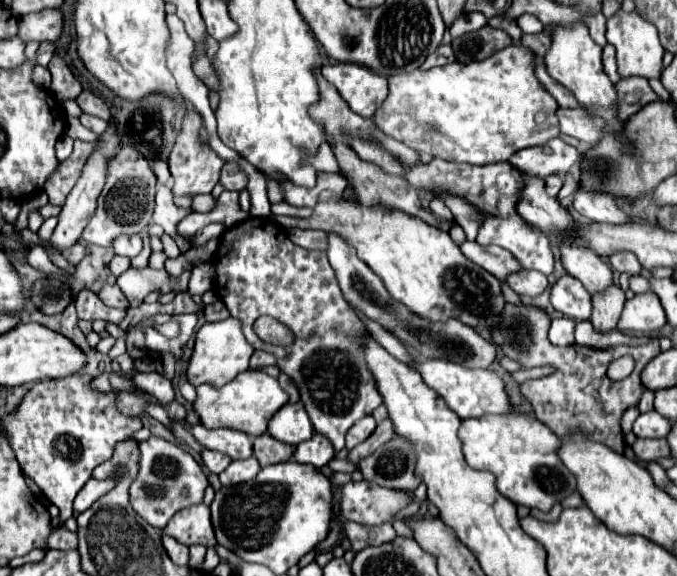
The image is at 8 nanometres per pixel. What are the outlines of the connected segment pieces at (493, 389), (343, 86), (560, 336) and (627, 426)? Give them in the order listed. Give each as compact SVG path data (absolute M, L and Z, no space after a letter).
M416 355L414 359L416 359L418 373L422 375L424 383L428 387L432 387L436 393L440 393L442 399L446 401L446 405L460 419L482 417L488 413L512 413L510 399L504 391L504 383L496 373L492 373L488 369L466 369L448 359L428 359L424 355Z
M326 65L322 67L322 75L338 89L350 109L362 117L374 117L376 109L388 97L388 81L362 65Z
M554 317L548 337L554 345L570 345L570 341L574 341L574 319L568 317Z
M630 407L630 409L624 411L624 415L622 415L622 431L624 431L624 433L630 433L630 431L632 431L632 423L636 421L638 415L640 415L638 407Z

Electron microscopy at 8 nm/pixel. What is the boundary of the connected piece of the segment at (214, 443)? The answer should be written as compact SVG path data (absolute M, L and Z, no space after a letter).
M186 421L182 425L206 447L220 453L226 453L230 459L248 459L252 457L252 437L234 431L234 429L206 429L200 423L190 427Z

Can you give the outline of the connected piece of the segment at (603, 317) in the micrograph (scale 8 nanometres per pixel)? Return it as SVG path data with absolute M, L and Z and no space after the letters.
M610 285L610 289L606 289L606 293L594 293L592 295L592 325L598 331L606 331L606 329L614 329L622 307L624 307L624 291L616 285Z

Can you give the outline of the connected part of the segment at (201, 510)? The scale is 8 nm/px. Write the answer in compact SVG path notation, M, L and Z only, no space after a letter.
M200 503L186 507L178 511L164 529L160 529L162 535L170 535L182 545L204 545L204 547L214 547L216 537L214 529L210 525L210 509Z

